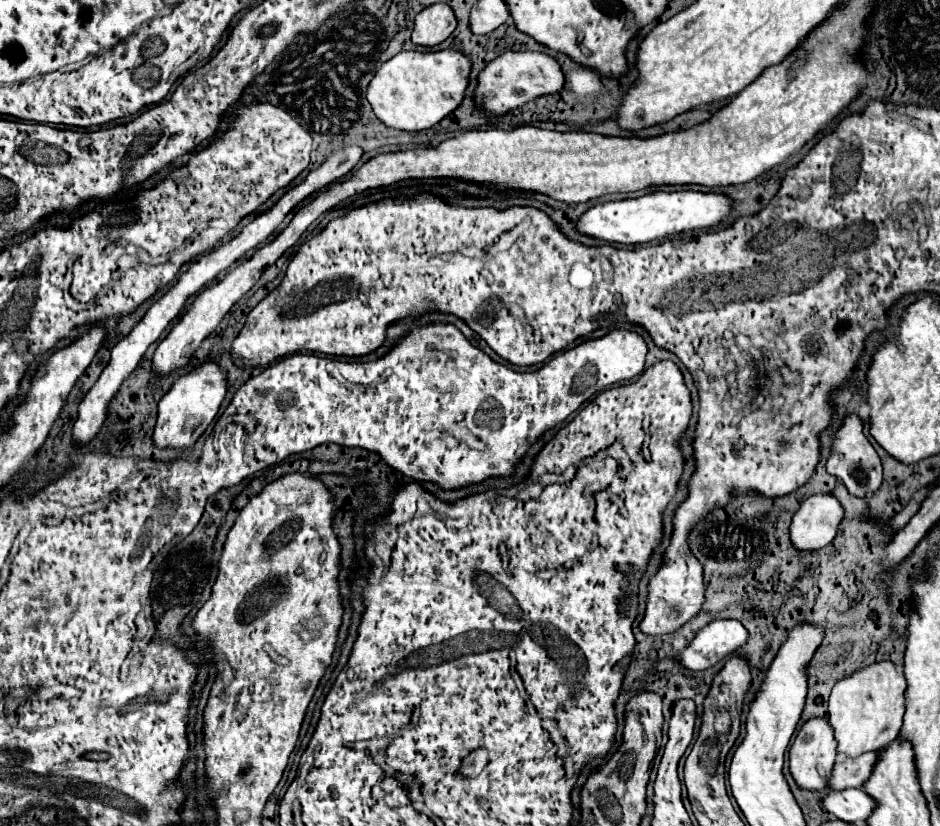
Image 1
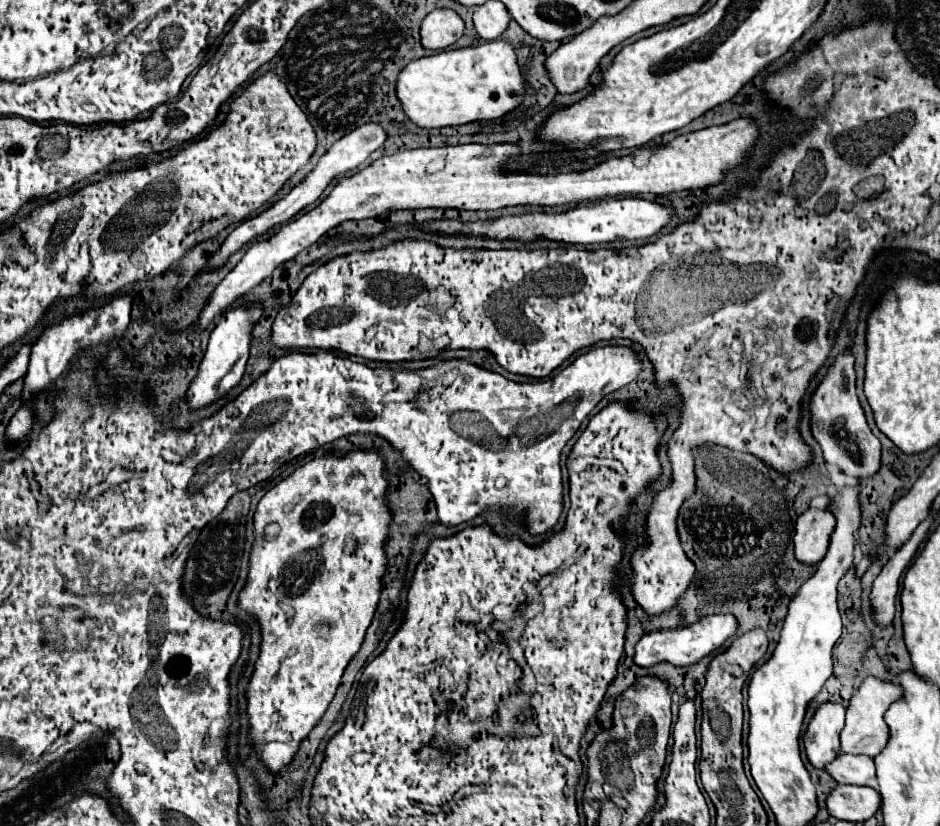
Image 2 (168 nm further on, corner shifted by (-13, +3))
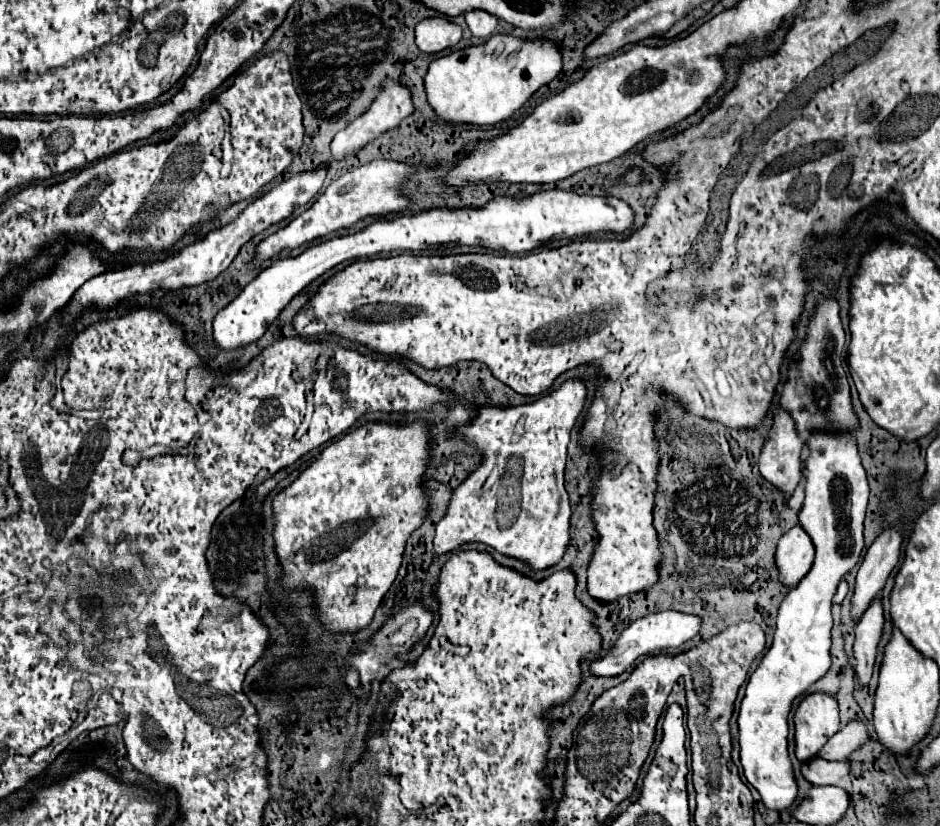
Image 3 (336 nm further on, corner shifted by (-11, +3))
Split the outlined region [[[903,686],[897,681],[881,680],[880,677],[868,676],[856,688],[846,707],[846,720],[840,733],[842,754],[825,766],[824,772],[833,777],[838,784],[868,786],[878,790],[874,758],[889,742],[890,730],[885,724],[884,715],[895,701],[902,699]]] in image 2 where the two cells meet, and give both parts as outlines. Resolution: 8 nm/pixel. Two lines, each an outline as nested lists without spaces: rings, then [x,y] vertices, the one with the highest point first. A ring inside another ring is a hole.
[[[868,676],[856,688],[846,707],[846,720],[840,733],[842,754],[863,754],[875,758],[889,742],[890,730],[885,724],[884,715],[895,701],[902,699],[903,686],[897,681],[881,680],[880,677]]]
[[[841,754],[825,766],[824,772],[838,784],[868,786],[878,790],[874,758],[863,754]]]

